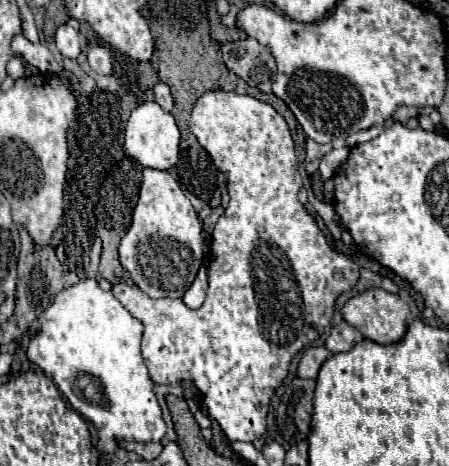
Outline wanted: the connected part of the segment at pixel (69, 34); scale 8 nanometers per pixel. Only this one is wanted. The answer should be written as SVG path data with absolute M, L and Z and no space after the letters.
M60 25L54 41L56 41L56 47L62 57L76 59L80 55L80 35L70 25Z

